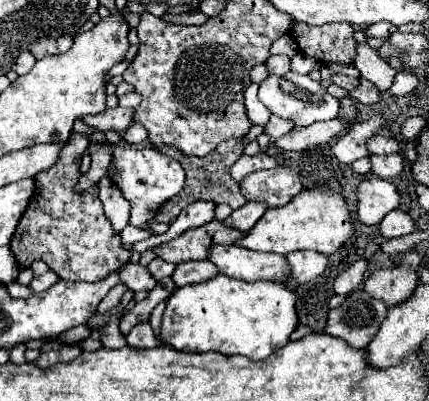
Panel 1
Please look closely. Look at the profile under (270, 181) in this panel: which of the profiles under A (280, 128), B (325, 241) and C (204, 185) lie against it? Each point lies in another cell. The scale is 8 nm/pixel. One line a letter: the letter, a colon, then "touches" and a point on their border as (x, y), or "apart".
A: apart
B: touches (288, 202)
C: touches (241, 193)

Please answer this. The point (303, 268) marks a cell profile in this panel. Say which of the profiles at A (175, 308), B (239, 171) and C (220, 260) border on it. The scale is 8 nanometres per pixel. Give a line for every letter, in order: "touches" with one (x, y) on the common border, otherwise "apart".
A: touches (288, 287)
B: apart
C: touches (287, 268)

